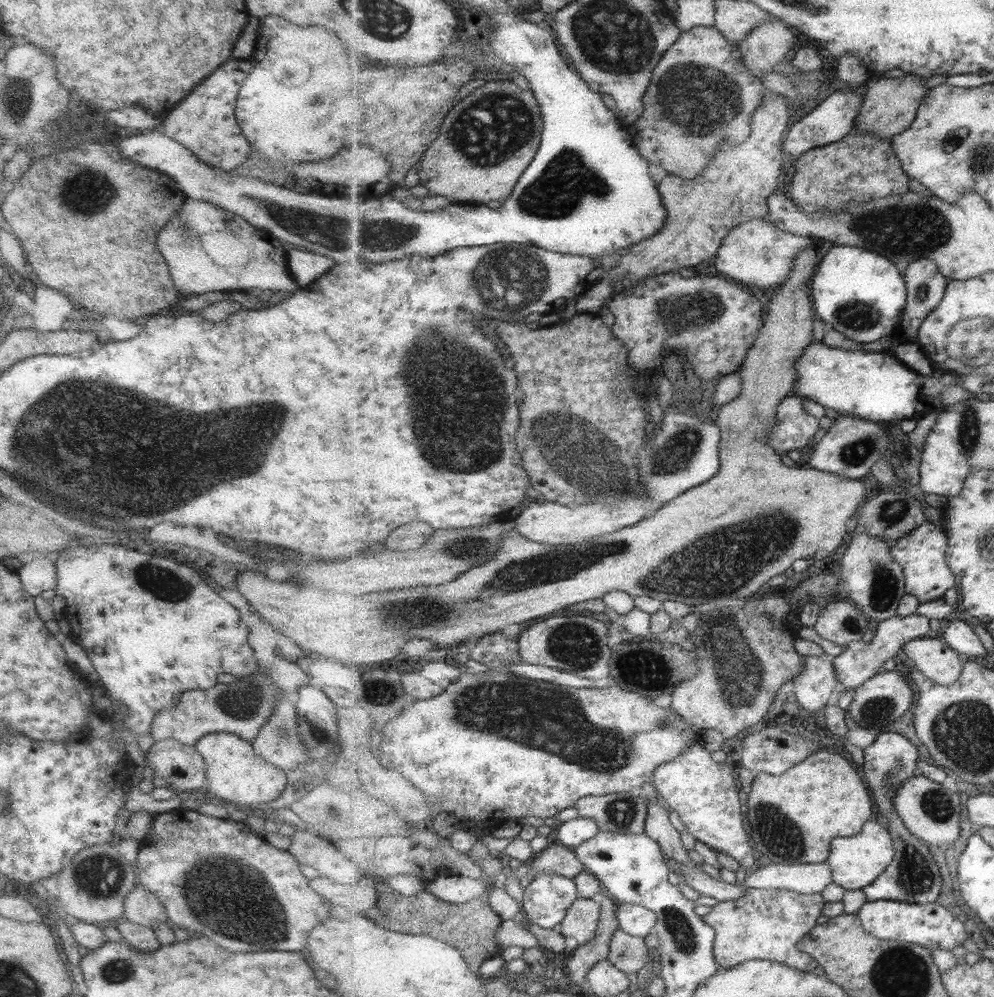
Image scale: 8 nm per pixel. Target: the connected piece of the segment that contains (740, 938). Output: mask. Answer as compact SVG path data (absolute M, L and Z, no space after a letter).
M748 888L737 900L717 902L712 911L703 915L702 919L716 929L716 961L722 970L733 968L748 960L772 960L791 968L811 972L820 964L814 956L799 950L798 944L818 925L817 920L822 916L825 906L826 902L820 893L801 894L787 889Z

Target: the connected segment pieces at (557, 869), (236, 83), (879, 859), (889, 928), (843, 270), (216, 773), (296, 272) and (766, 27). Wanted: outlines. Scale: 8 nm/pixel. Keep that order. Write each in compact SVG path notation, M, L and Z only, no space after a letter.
M554 842L546 846L539 854L526 864L527 874L519 879L523 888L527 888L534 879L534 876L541 871L549 871L555 874L575 879L580 875L586 866L579 860L577 853L571 852L561 842Z
M233 58L227 60L201 84L197 84L197 88L193 88L193 92L189 92L185 100L169 110L159 128L164 136L176 140L179 145L190 150L199 162L218 171L231 172L248 161L250 145L243 137L234 113L239 87L247 76L247 72L239 70L239 61L240 59Z
M869 819L859 834L832 840L827 862L833 868L834 882L847 890L859 890L872 885L891 866L896 855L896 842L888 827Z
M876 900L865 904L858 916L862 920L865 930L877 938L925 945L925 948L931 950L943 949L950 951L955 946L962 946L969 934L965 930L965 924L961 920L957 920L945 906L941 906L937 902L939 900L927 904Z
M835 245L829 249L812 280L816 316L848 340L877 342L894 334L908 303L906 276L889 258L863 248Z
M214 732L200 736L193 744L205 761L206 785L203 794L237 805L268 803L276 799L286 784L286 774L280 768L265 762L246 740L228 732Z
M291 248L291 250L287 250L285 253L287 260L286 266L293 280L299 286L305 286L305 284L313 282L315 278L319 278L319 276L325 274L333 266L331 258L319 256L316 252L309 252L303 248L300 250Z
M780 19L770 20L756 28L739 45L744 63L753 76L761 79L764 74L773 72L779 62L784 63L785 57L795 46L795 34Z

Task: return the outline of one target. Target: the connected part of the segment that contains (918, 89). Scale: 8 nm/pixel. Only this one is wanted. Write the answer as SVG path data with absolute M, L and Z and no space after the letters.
M906 73L897 78L870 78L865 85L866 101L853 133L871 133L881 140L899 136L914 123L929 91L924 76L919 73Z

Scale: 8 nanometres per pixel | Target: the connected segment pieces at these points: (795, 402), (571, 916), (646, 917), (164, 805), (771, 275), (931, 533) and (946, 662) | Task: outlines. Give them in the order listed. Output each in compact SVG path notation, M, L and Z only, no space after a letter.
M799 394L787 397L779 406L777 422L774 424L772 432L768 434L768 444L781 454L786 454L793 449L807 450L807 444L811 442L811 438L815 436L815 432L819 428L819 420L815 416L807 414L801 406L805 406L805 398Z
M580 897L571 905L558 929L563 935L573 937L579 943L595 940L602 907L597 898Z
M617 904L617 918L620 929L631 936L638 938L649 938L653 936L658 926L658 916L656 912L645 908L640 904Z
M133 787L125 796L124 809L129 817L137 814L139 811L147 812L152 815L165 813L178 809L181 805L182 794L176 793L169 800L153 800L149 793L141 792L139 787Z
M770 214L736 226L720 246L715 268L734 280L775 290L791 279L796 258L802 250L816 244L815 237L801 236L776 227Z
M929 521L900 538L891 548L895 562L904 569L907 580L907 595L916 596L922 603L943 599L943 594L957 586L955 572L947 560L949 539L945 528L935 526Z
M940 636L909 641L901 656L935 685L953 686L965 668L965 658L952 650Z

